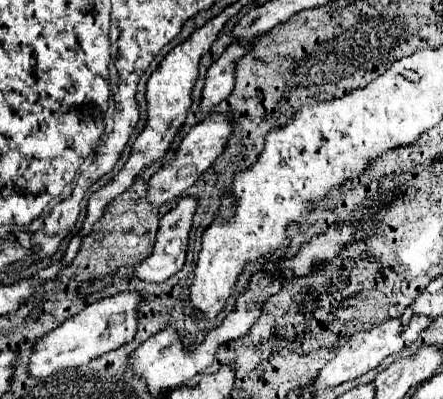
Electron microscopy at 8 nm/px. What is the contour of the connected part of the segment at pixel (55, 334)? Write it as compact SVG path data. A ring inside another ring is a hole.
M117 293L111 297L103 297L91 303L89 307L85 307L83 311L79 311L75 317L61 323L61 327L53 329L45 337L39 337L33 343L29 375L37 379L45 379L61 369L87 365L95 357L101 357L103 353L109 353L129 343L137 331L137 305L139 303L141 303L141 297L137 293Z

